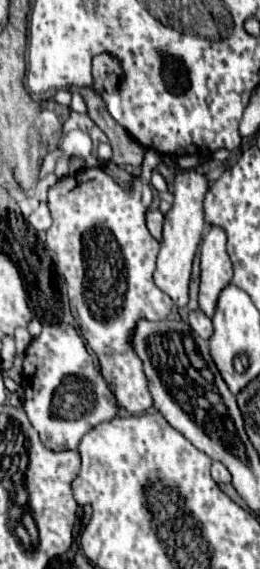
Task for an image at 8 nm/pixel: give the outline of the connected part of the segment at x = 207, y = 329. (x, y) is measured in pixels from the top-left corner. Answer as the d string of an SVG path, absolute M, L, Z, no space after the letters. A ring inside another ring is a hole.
M195 310L195 312L189 314L189 324L205 340L209 340L213 336L213 322L201 310Z

